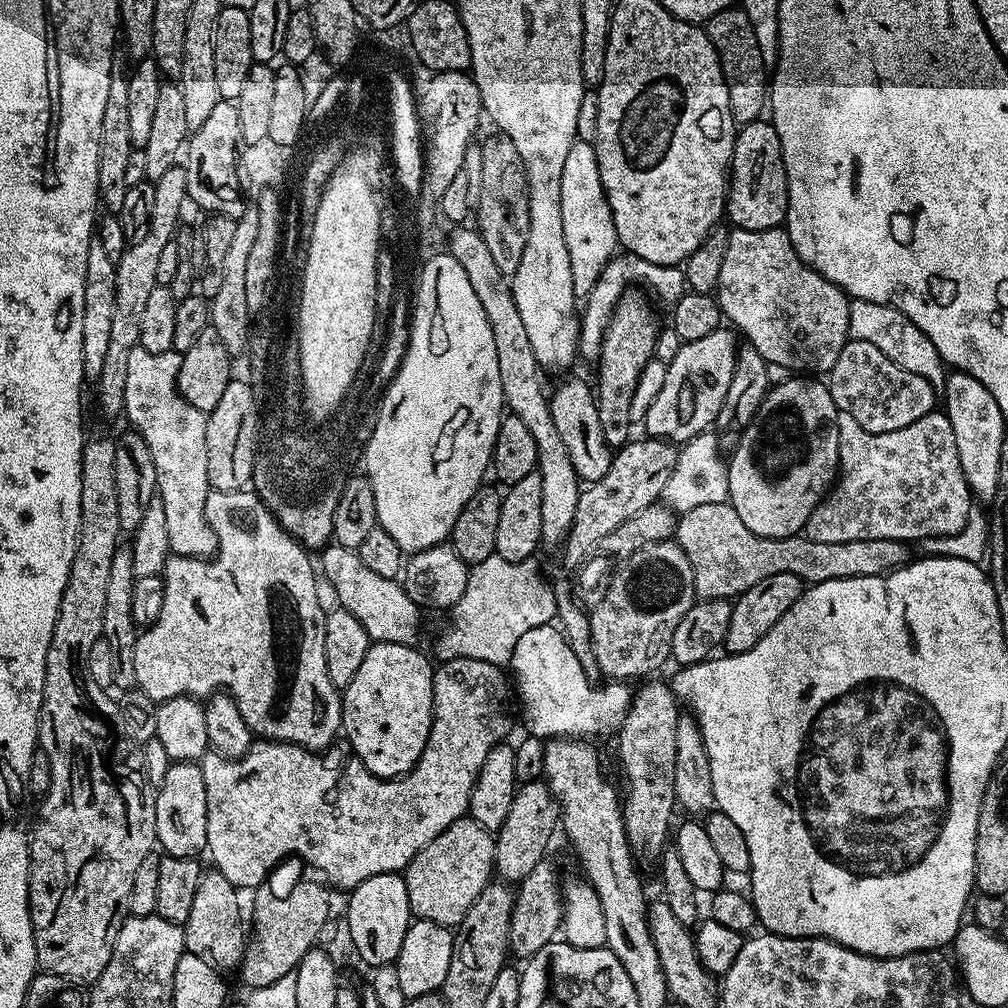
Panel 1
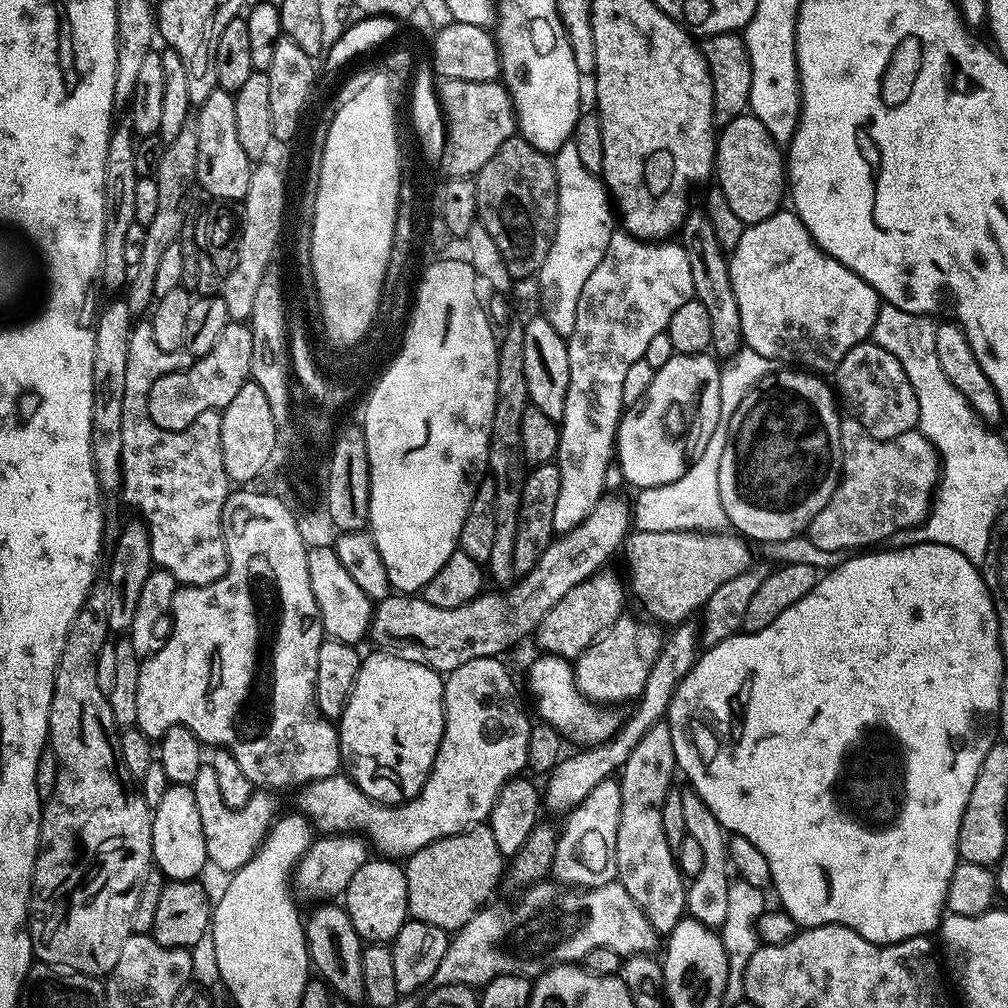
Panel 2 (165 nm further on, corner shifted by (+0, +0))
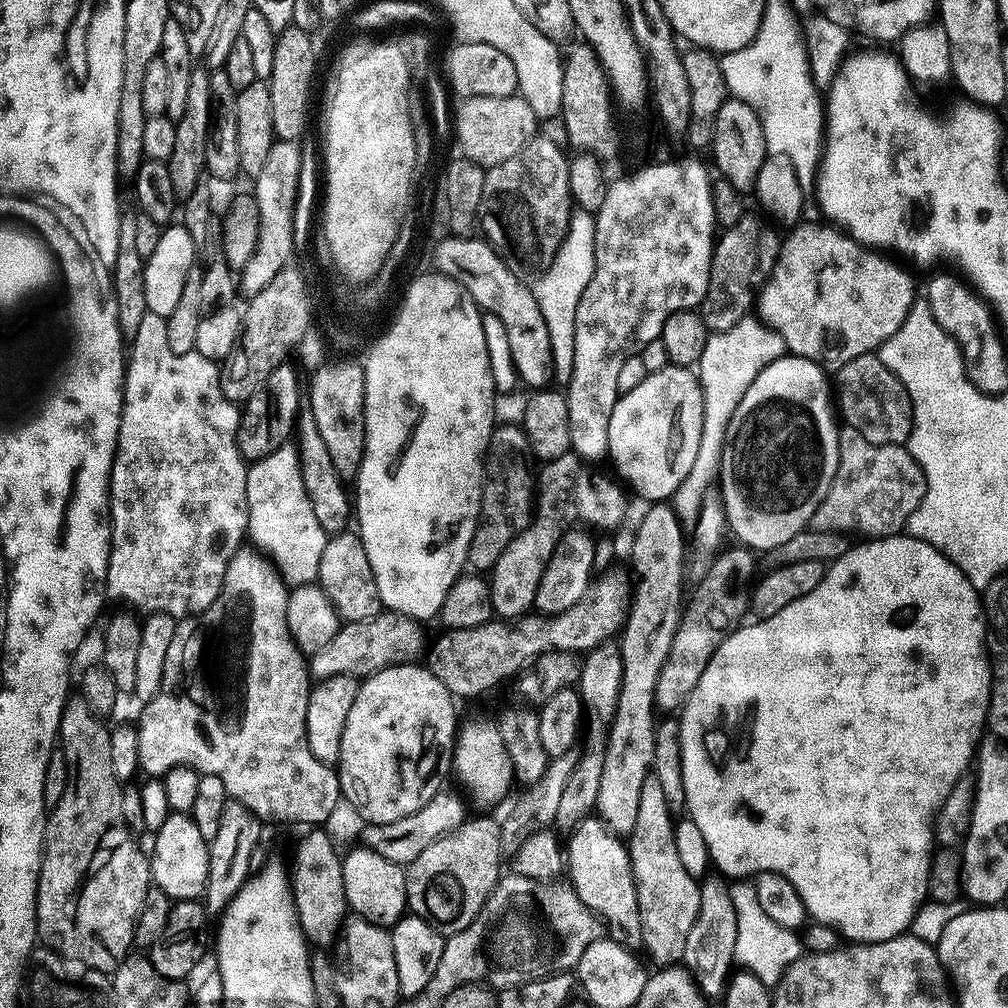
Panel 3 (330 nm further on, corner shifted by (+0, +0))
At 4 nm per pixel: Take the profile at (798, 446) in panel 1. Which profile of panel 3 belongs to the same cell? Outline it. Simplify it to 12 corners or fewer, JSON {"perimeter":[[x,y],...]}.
{"perimeter":[[785,354],[750,382],[718,496],[741,545],[811,525],[840,428],[825,369]]}

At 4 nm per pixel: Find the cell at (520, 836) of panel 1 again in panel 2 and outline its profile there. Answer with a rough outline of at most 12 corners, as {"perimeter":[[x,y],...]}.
{"perimeter":[[675,625],[636,709],[604,744],[581,747],[547,775],[542,804],[561,814],[623,769],[696,665],[697,625]]}

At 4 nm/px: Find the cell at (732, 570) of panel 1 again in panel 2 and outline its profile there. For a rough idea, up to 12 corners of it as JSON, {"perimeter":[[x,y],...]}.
{"perimeter":[[633,531],[626,584],[685,623],[754,563],[727,531]]}

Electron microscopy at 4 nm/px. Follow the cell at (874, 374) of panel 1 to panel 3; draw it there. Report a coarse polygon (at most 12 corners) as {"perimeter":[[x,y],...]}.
{"perimeter":[[879,355],[835,369],[843,423],[907,445],[912,403]]}

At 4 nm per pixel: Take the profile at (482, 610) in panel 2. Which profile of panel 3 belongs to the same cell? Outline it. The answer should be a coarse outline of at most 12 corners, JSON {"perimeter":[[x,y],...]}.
{"perimeter":[[382,610],[311,653],[316,680],[412,662],[421,621]]}

